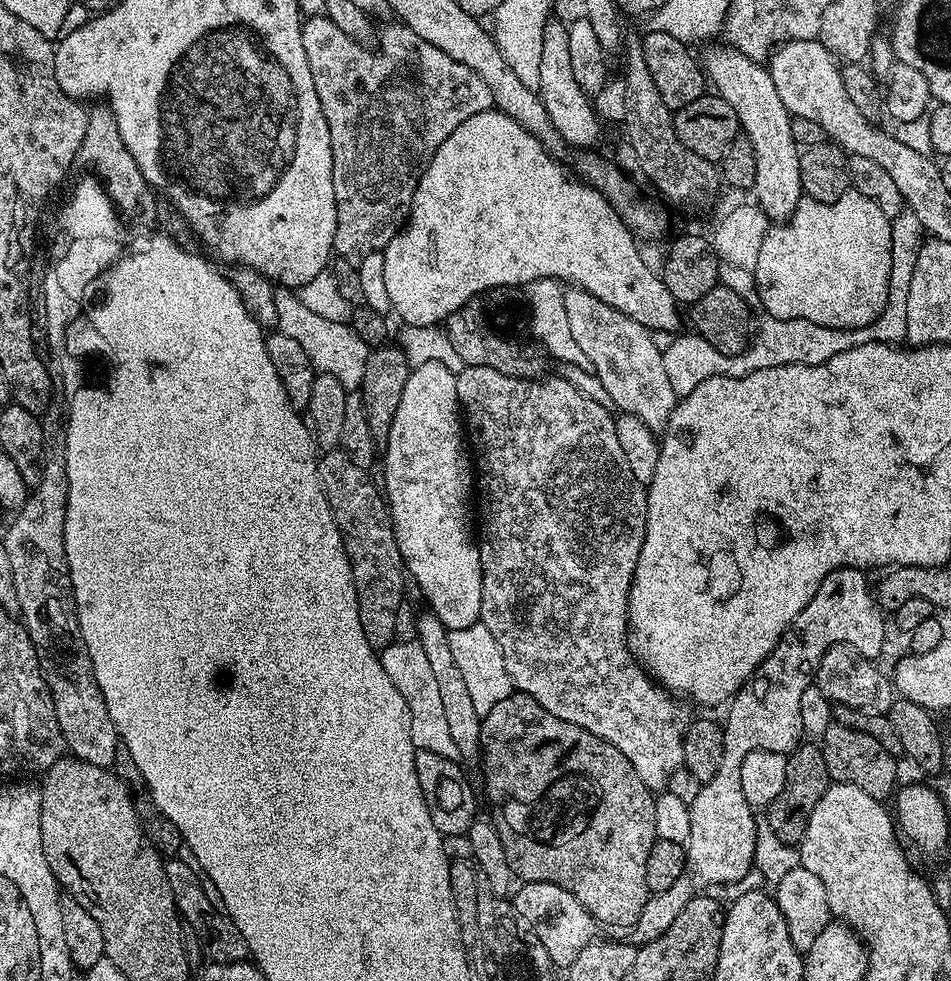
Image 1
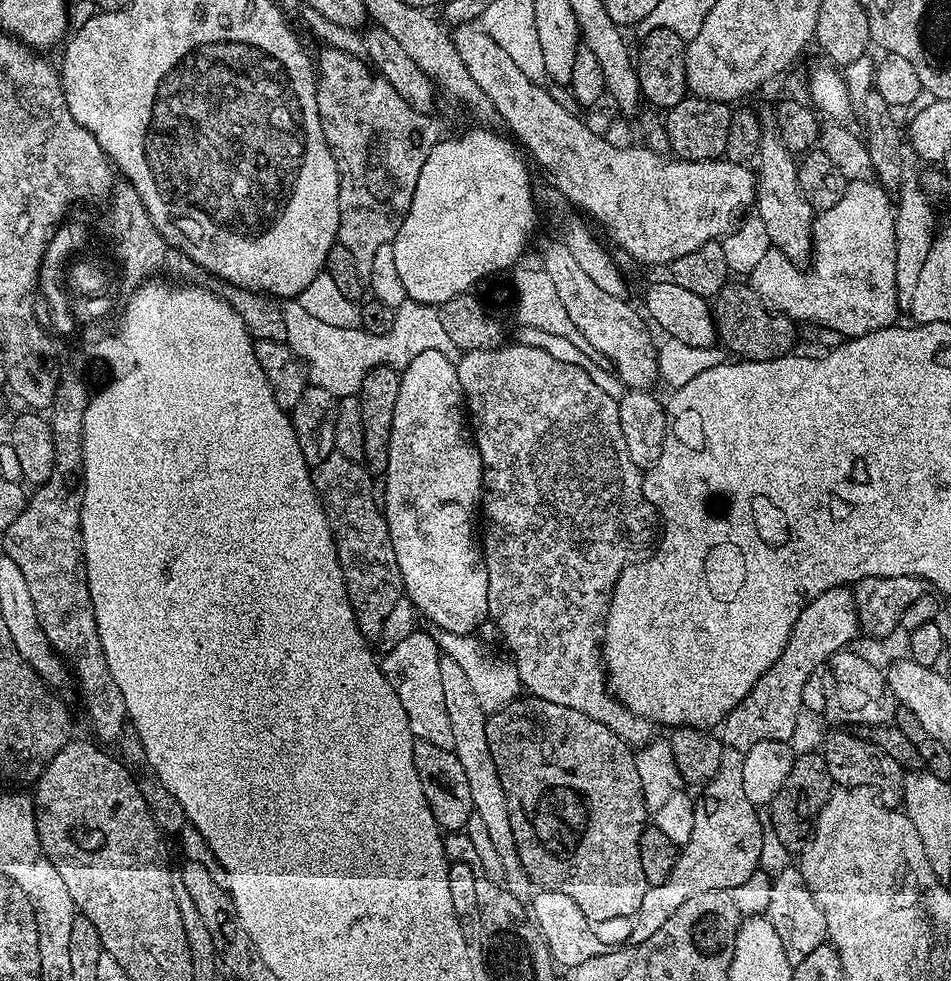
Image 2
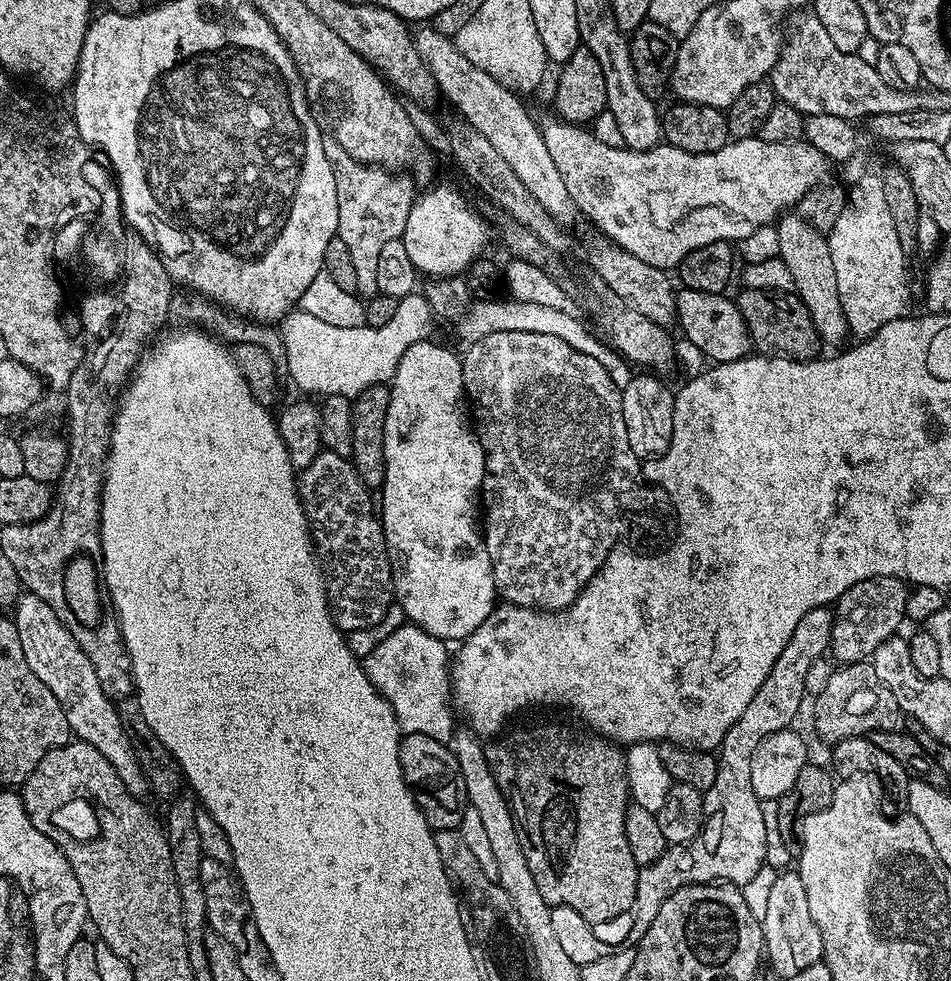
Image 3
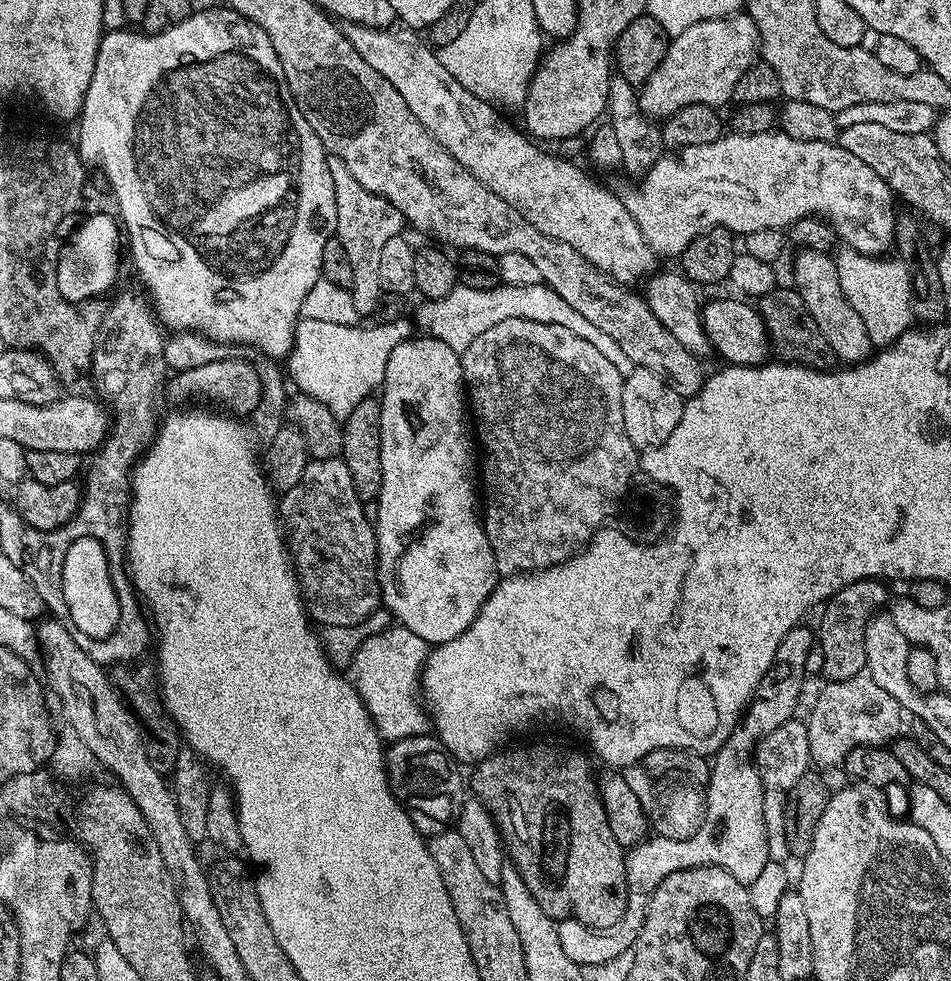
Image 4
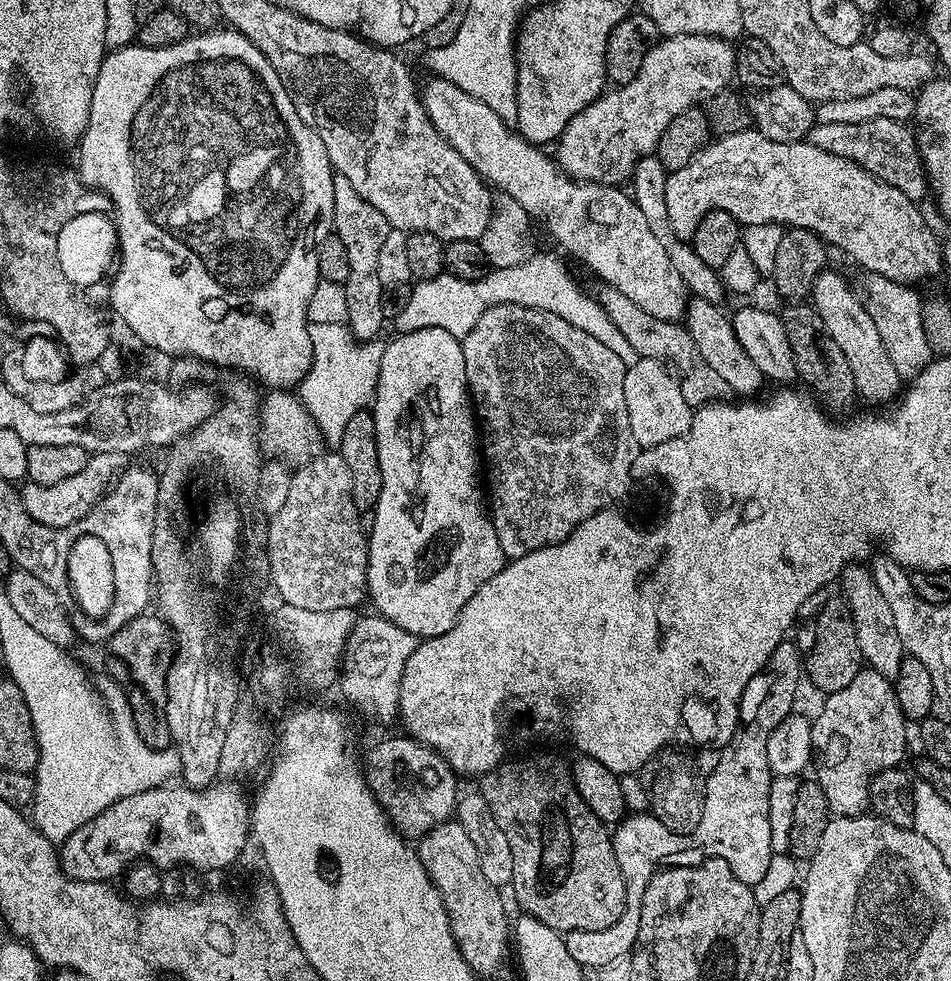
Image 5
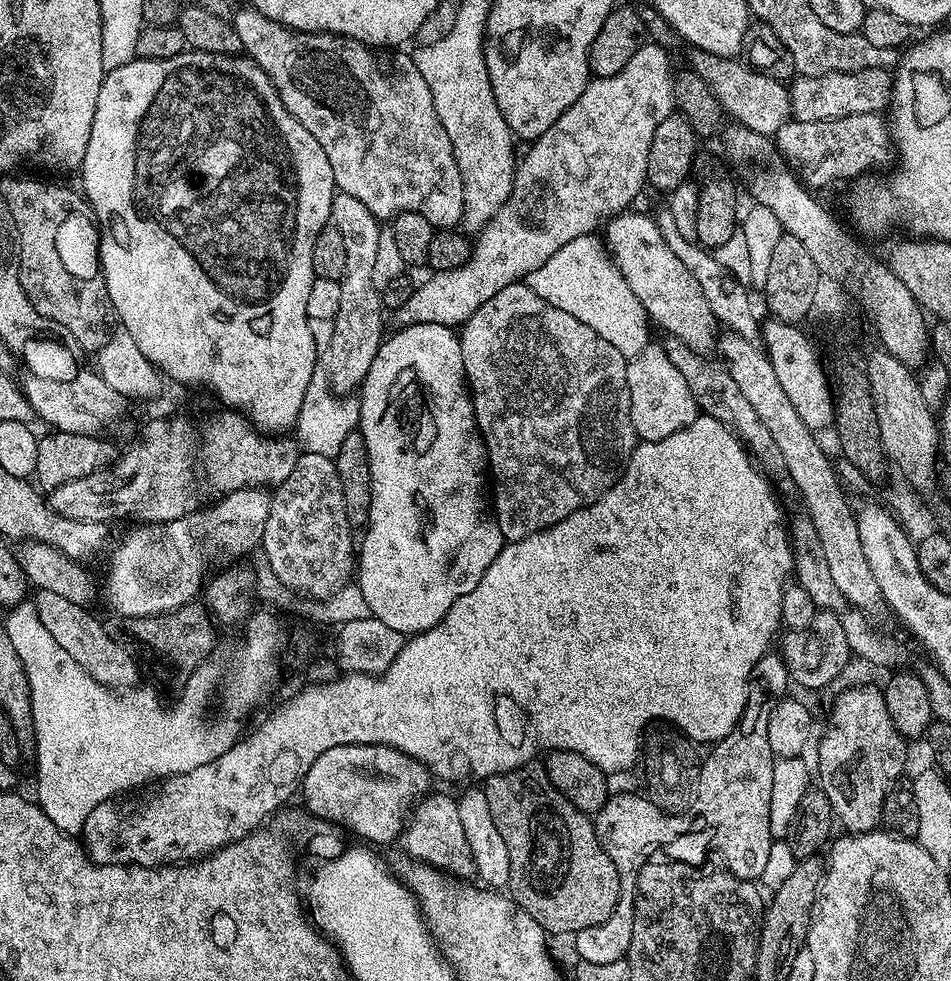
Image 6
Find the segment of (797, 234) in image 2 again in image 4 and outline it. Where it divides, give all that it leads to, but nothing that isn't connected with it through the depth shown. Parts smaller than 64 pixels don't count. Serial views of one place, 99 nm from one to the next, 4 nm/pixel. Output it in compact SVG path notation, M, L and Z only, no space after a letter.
M801 247L796 253L796 261L792 264L792 280L796 293L806 302L806 310L810 310L810 318L818 322L818 330L826 342L830 342L830 350L834 350L837 361L845 365L861 364L873 355L874 349L870 342L870 334L866 334L866 326L854 306L844 293L842 282L838 278L838 266L835 259L828 252Z

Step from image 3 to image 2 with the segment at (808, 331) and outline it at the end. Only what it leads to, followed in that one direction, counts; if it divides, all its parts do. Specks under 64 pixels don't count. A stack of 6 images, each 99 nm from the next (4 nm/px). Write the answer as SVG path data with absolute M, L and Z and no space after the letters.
M751 283L724 284L711 301L711 306L719 343L729 353L737 352L740 360L773 360L787 356L795 349L792 347L796 344L797 321L767 304L752 289Z

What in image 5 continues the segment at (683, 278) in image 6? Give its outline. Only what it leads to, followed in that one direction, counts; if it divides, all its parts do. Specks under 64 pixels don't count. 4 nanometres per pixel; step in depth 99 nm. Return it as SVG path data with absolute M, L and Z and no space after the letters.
M439 78L429 79L429 84L422 88L424 109L434 122L438 134L470 162L470 166L480 175L481 180L487 182L493 189L499 190L503 195L514 198L522 210L533 221L544 220L548 232L568 252L573 252L592 272L597 272L604 279L607 287L618 290L646 310L646 314L654 314L654 318L679 321L683 317L690 299L684 282L678 276L669 255L663 250L662 244L654 238L645 215L635 204L633 197L623 187L615 184L598 184L595 182L577 182L562 171L559 164L551 155L548 156L543 147L531 144L525 140L519 131L510 129L486 102L478 102L478 98L466 94L466 90L458 90L452 82Z

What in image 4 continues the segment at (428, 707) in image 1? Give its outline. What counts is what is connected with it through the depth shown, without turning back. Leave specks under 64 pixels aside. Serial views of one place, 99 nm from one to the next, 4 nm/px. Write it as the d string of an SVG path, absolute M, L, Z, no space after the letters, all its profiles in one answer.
M391 626L366 638L346 667L346 675L375 722L381 740L429 735L430 717L420 691L420 676L429 651L429 644L414 630Z

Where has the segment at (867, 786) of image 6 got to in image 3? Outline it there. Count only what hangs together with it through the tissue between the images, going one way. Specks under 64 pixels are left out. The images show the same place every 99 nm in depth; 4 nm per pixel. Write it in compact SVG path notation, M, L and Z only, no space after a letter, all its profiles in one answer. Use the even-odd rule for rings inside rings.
M871 663L845 664L830 674L830 680L821 693L816 694L812 718L816 723L815 735L829 740L834 746L851 736L868 736L882 730L897 731L902 724L902 713L894 694L882 686L878 674L874 674ZM901 720L901 724L900 724Z

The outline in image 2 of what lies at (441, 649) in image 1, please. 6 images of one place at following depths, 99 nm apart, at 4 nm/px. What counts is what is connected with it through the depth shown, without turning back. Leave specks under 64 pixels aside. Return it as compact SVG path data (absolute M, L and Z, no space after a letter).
M441 655L438 671L442 685L442 698L446 698L446 714L450 718L450 727L454 733L452 752L458 758L458 762L462 762L462 771L466 773L466 783L470 786L472 811L475 816L482 818L482 823L486 825L486 831L490 834L492 845L498 850L498 858L502 858L503 887L507 888L510 894L514 894L514 898L527 901L533 895L534 885L522 866L522 858L518 858L518 850L514 842L514 826L510 826L510 810L506 806L506 790L502 790L502 782L498 778L498 766L494 766L494 754L490 754L490 742L486 742L488 716L482 710L478 697L474 694L474 689L471 688L465 672L462 671L462 666L458 666L458 662L454 662L454 658Z

